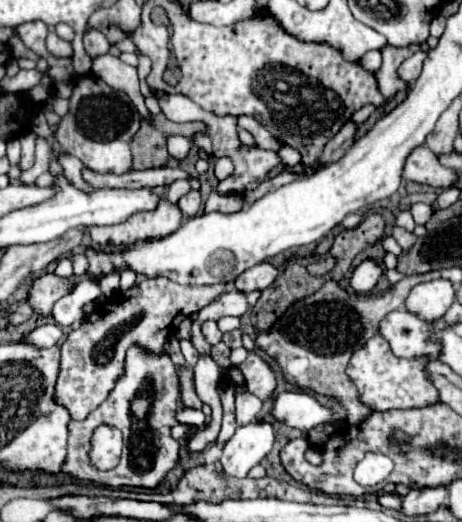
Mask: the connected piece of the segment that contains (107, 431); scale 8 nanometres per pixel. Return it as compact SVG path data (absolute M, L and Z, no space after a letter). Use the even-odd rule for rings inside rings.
M98 427L92 435L90 447L90 463L100 469L108 471L118 465L122 451L122 433L116 427Z

